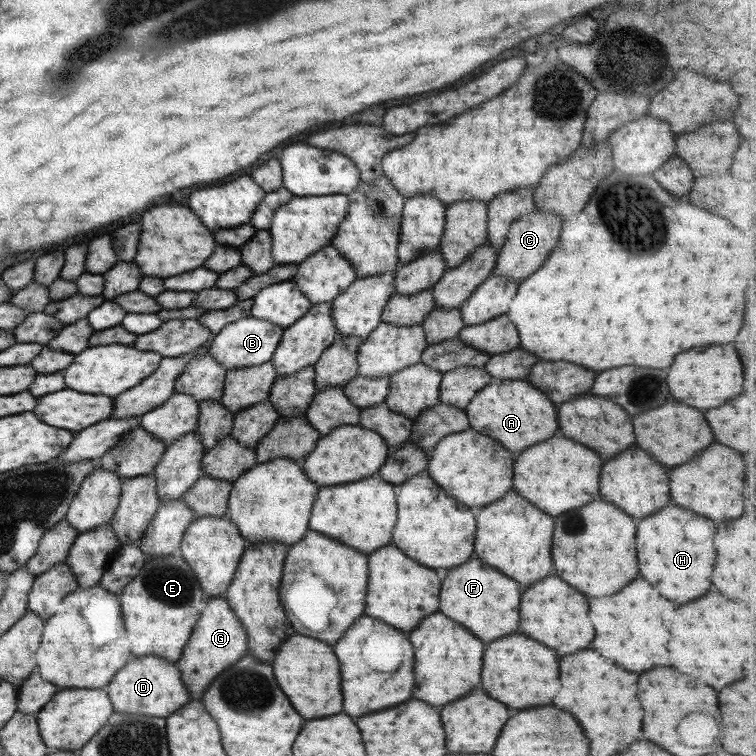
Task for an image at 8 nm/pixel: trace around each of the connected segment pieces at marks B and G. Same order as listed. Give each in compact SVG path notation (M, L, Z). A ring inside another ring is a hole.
M251 316L239 318L225 325L216 335L211 336L209 353L226 371L237 369L237 367L260 365L270 362L281 334L282 328L272 325L265 319L255 319Z
M220 596L209 597L175 665L189 694L201 696L205 692L205 686L211 684L209 680L215 679L215 676L247 654L245 629L241 627L239 619L231 611L227 599L221 599Z

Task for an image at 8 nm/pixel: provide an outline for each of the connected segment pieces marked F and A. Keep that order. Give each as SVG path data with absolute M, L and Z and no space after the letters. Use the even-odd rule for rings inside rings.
M472 557L465 564L451 567L447 571L439 590L438 611L451 621L465 626L467 631L475 634L479 640L491 642L493 638L517 630L517 606L521 593L517 582Z
M521 379L491 381L471 398L464 414L469 428L490 439L495 438L501 446L505 446L511 452L513 460L517 454L521 454L523 448L543 442L557 430L555 408L551 400Z

